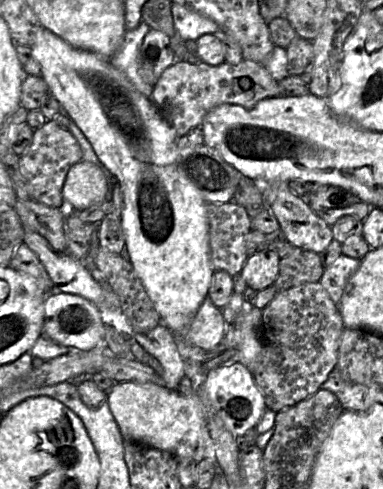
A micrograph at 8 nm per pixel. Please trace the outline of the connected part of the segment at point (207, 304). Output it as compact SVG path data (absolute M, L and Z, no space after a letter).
M206 297L182 337L191 346L209 351L225 337L227 325L222 309Z

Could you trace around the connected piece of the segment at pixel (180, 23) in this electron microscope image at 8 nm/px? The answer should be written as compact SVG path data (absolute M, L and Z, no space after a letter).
M172 3L171 13L175 34L182 40L196 41L204 34L223 31L212 19L177 3Z

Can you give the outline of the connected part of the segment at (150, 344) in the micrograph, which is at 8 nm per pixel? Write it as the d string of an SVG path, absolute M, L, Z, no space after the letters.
M160 323L147 333L133 333L133 338L151 355L148 365L161 377L163 385L177 389L185 376L184 362L171 330Z

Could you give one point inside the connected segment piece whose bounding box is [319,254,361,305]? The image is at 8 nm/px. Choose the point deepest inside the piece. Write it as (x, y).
(336, 275)

